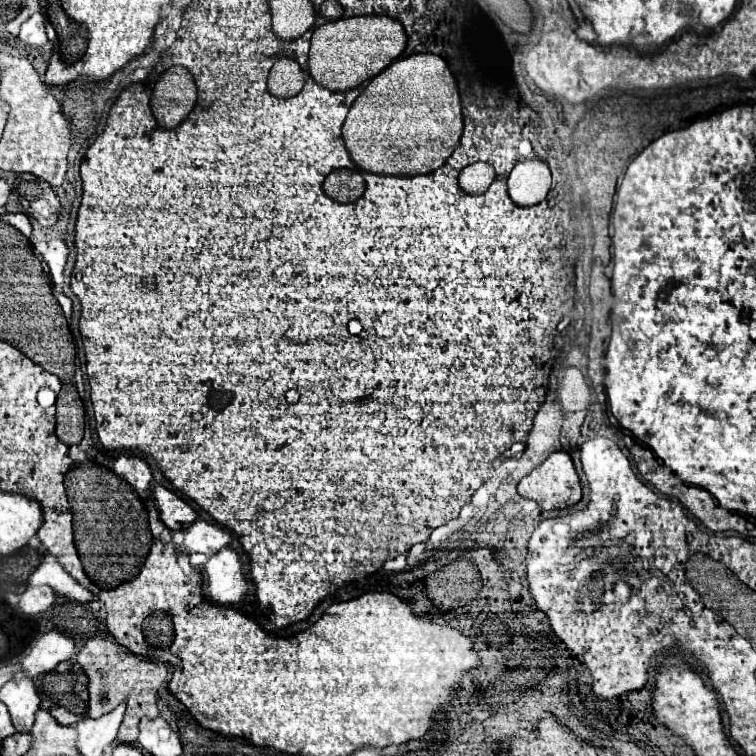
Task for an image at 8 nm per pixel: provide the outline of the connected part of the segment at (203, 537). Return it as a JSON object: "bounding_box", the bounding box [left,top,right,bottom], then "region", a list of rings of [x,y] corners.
{"bounding_box":[182,520,232,556],"region":[[[206,520],[194,522],[194,526],[184,530],[182,534],[184,534],[182,548],[190,554],[202,552],[206,556],[214,556],[224,546],[232,544],[232,534],[226,528],[222,528],[218,524],[210,524]]]}

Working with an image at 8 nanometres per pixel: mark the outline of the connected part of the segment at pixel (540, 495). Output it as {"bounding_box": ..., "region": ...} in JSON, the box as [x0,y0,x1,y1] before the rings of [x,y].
{"bounding_box":[518,450,582,510],"region":[[[560,450],[560,452],[552,452],[540,466],[536,466],[520,484],[518,484],[518,492],[524,498],[536,500],[540,504],[542,510],[562,510],[568,506],[576,506],[582,500],[582,486],[580,486],[580,478],[576,474],[576,468],[572,464],[572,458],[568,452]]]}

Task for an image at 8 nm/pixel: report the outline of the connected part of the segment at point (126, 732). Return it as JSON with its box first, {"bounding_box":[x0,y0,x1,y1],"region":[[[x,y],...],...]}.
{"bounding_box":[76,638,168,744],"region":[[[90,638],[84,644],[84,648],[78,652],[76,660],[78,660],[78,664],[84,666],[86,676],[90,678],[90,684],[88,684],[90,710],[88,710],[88,716],[90,718],[104,716],[104,714],[112,712],[124,698],[128,698],[128,702],[126,702],[126,714],[124,714],[124,720],[122,720],[122,726],[120,726],[120,732],[118,732],[118,742],[120,744],[134,744],[136,738],[138,738],[138,722],[140,722],[140,718],[142,716],[148,716],[148,718],[156,718],[158,716],[156,696],[158,696],[158,688],[162,686],[162,682],[168,676],[166,664],[164,662],[154,662],[154,660],[142,660],[142,656],[132,654],[128,648],[116,644],[114,640],[108,640],[108,638]]]}

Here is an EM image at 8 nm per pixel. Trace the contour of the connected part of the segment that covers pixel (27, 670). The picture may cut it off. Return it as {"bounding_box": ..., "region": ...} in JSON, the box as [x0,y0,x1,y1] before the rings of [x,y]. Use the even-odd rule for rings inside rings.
{"bounding_box":[22,628,74,678],"region":[[[54,628],[48,634],[44,634],[36,642],[34,652],[30,652],[22,660],[22,672],[24,672],[24,676],[34,678],[42,672],[54,670],[60,662],[70,660],[72,656],[74,656],[74,640]]]}

